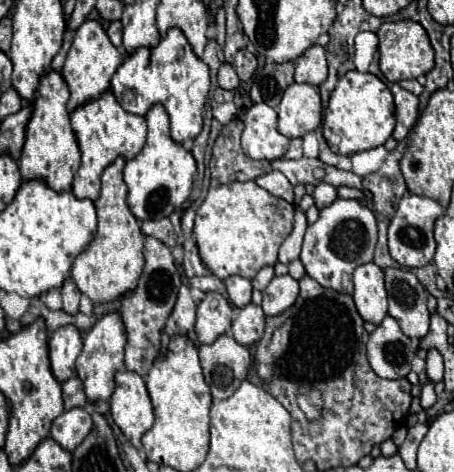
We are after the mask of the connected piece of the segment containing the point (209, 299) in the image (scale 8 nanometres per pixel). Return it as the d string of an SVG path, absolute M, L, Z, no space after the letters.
M207 292L203 302L197 306L195 334L201 344L215 342L221 334L231 330L231 304L219 292Z

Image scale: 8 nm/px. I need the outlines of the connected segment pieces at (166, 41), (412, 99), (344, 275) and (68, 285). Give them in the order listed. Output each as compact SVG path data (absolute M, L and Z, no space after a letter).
M171 28L167 32L167 36L161 38L157 48L139 48L137 52L125 56L125 62L119 66L119 70L115 72L115 76L111 80L111 92L117 98L117 102L123 106L125 112L139 114L139 116L145 116L153 104L161 104L167 110L169 120L171 120L171 138L181 144L185 140L197 138L199 132L203 130L203 106L205 106L205 100L209 94L209 84L211 82L209 82L207 64L193 54L183 32L179 28Z
M399 90L395 94L395 106L397 106L397 126L393 138L403 140L419 116L419 98L407 90Z
M335 200L331 206L323 208L319 212L319 220L315 224L311 224L305 232L305 242L303 242L303 250L301 250L301 262L307 270L307 274L317 280L321 286L325 288L333 288L337 292L345 292L351 294L353 292L353 270L359 264L367 264L373 260L373 252L375 252L375 244L377 244L377 222L373 212L367 206L361 206L357 200Z
M71 278L65 280L63 288L61 288L61 296L63 296L63 310L67 314L77 314L79 312L79 298L81 298L81 292L77 290L75 282Z

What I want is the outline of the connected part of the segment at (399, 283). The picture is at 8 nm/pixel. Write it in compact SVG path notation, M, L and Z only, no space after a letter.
M385 268L385 290L389 296L389 314L399 322L403 334L421 340L429 330L429 292L407 268Z

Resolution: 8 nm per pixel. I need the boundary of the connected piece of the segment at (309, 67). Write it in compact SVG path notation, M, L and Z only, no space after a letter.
M315 44L295 60L295 82L319 86L321 82L325 82L325 78L327 78L325 48Z

